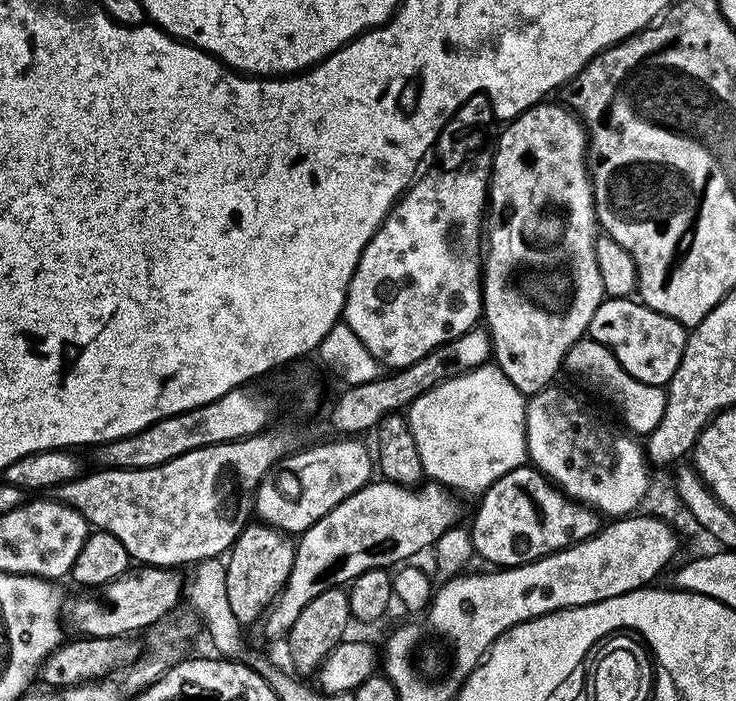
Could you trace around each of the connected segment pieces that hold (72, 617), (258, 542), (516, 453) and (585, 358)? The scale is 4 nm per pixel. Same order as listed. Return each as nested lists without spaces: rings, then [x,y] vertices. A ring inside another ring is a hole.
[[[133,567],[99,590],[84,590],[79,593],[81,596],[76,596],[73,600],[71,597],[62,613],[63,619],[69,625],[72,623],[80,631],[77,633],[84,638],[110,638],[143,633],[159,620],[165,619],[175,609],[172,607],[182,600],[182,576],[180,580],[178,573],[179,571],[171,568]]]
[[[263,522],[255,523],[245,523],[226,556],[226,599],[241,626],[248,626],[256,619],[257,623],[271,608],[286,578],[290,578],[296,553],[296,540],[289,533]]]
[[[492,362],[481,364],[468,372],[457,373],[454,378],[444,380],[418,395],[407,406],[404,417],[408,429],[414,435],[425,475],[453,491],[480,494],[502,474],[523,467],[528,453],[525,442],[526,404],[524,394]]]
[[[591,338],[578,341],[570,346],[568,355],[564,357],[564,368],[581,376],[586,383],[601,388],[606,399],[613,400],[618,407],[624,408],[624,416],[628,419],[626,428],[631,435],[646,438],[658,426],[658,422],[662,422],[662,414],[666,414],[667,391],[661,385],[632,379],[605,344]]]

